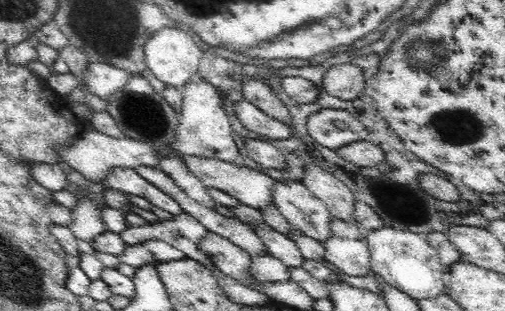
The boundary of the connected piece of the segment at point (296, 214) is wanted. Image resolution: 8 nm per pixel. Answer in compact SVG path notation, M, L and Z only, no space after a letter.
M276 181L272 201L292 227L320 242L329 239L329 223L333 217L302 181Z

